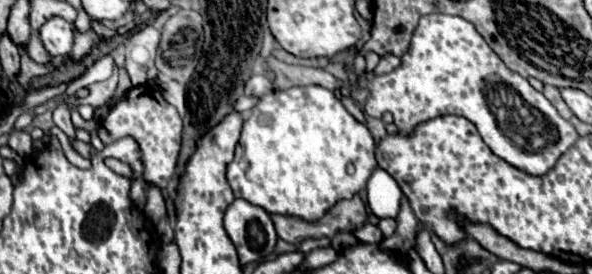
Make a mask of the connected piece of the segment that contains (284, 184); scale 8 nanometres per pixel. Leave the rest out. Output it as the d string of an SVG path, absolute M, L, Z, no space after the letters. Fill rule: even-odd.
M309 85L273 91L261 97L243 123L235 157L227 167L227 181L235 197L243 197L253 205L263 207L267 213L295 215L305 221L317 221L327 209L331 209L331 205L335 205L335 201L361 193L375 167L375 143L369 129L343 107L333 91ZM349 163L355 169L353 173L347 171Z

